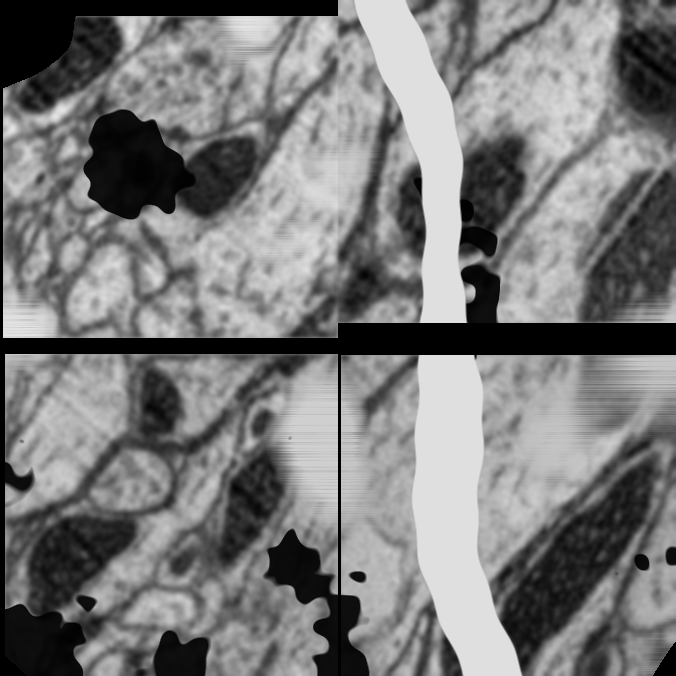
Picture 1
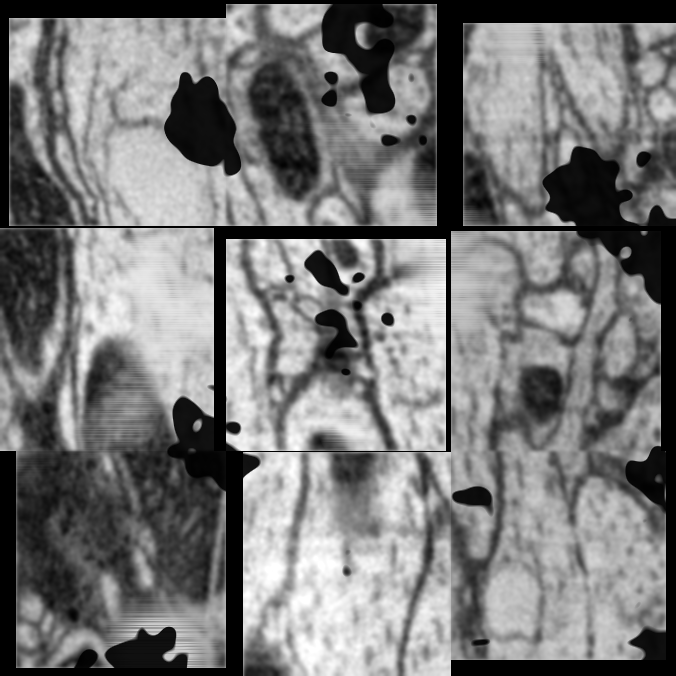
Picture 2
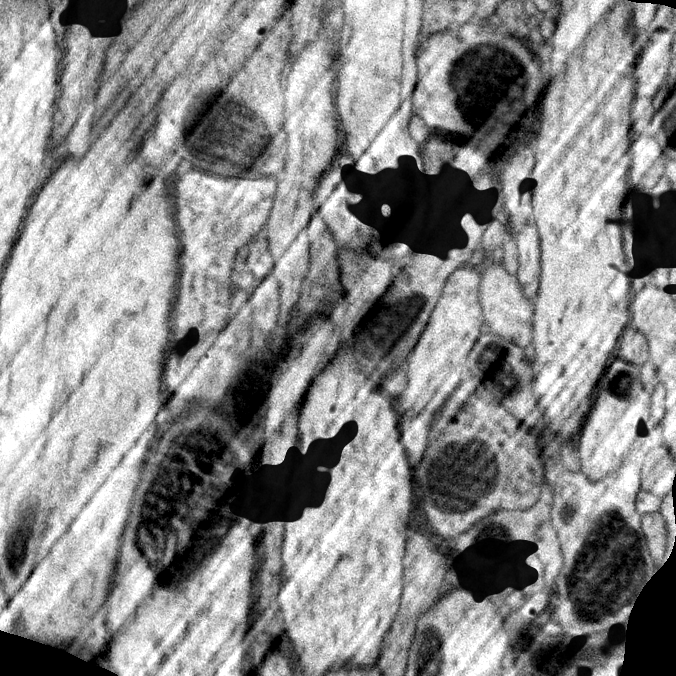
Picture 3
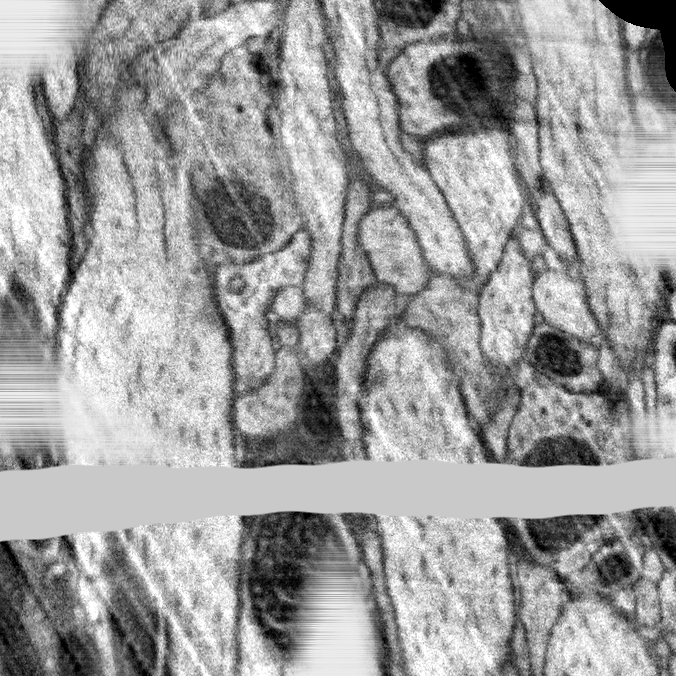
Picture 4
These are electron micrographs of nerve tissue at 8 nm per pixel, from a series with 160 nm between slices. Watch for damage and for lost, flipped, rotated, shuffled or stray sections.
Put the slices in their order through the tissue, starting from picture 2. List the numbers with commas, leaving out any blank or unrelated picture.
2, 1, 4, 3

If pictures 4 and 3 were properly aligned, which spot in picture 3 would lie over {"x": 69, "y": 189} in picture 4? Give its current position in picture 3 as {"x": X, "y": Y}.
{"x": 68, "y": 83}

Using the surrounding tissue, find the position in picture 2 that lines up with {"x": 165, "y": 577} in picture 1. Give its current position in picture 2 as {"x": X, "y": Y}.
{"x": 301, "y": 42}

